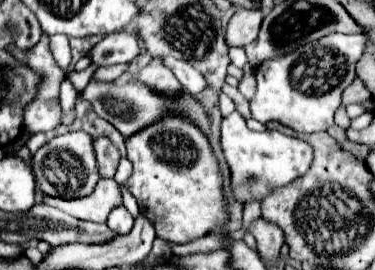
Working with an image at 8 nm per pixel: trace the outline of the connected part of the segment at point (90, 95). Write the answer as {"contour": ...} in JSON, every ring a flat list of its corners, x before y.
{"contour":[[125,72,121,74,117,80,113,82,99,82,99,80,91,80,87,84,87,88,81,92,85,100,91,102,93,110,107,122,111,122,125,138,141,132,143,128,161,122,165,116,169,114,177,114,187,118,191,124,195,124,199,130,203,130,205,136,209,136,209,114,207,110,201,106,201,102,197,102,191,94,187,94,185,90,177,92,177,94,163,94,157,92,153,88,149,88,147,84,141,84,133,74]]}

